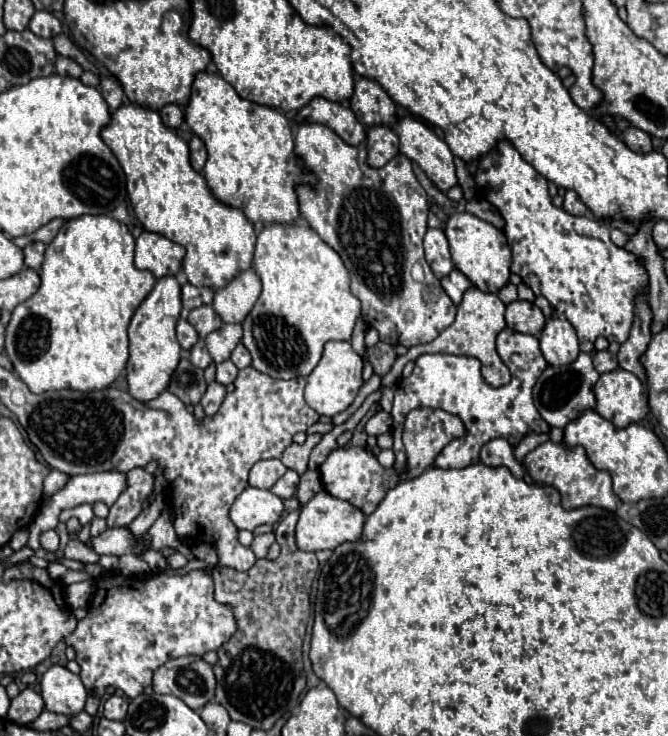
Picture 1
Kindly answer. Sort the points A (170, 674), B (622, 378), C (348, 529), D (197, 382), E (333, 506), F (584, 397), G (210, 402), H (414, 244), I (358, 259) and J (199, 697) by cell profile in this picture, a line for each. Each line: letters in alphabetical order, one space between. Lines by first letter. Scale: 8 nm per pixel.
A J
B
C E
D
F
G
H I

